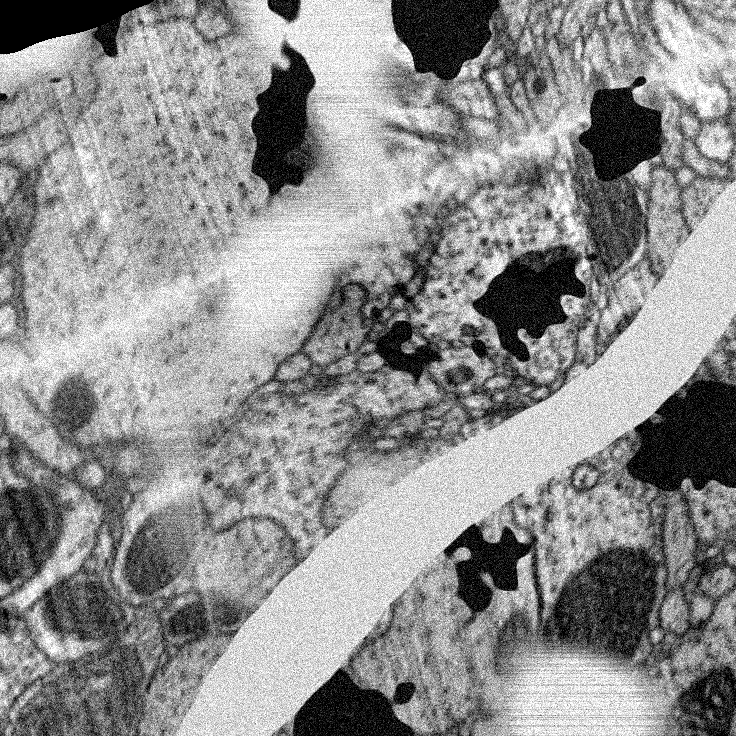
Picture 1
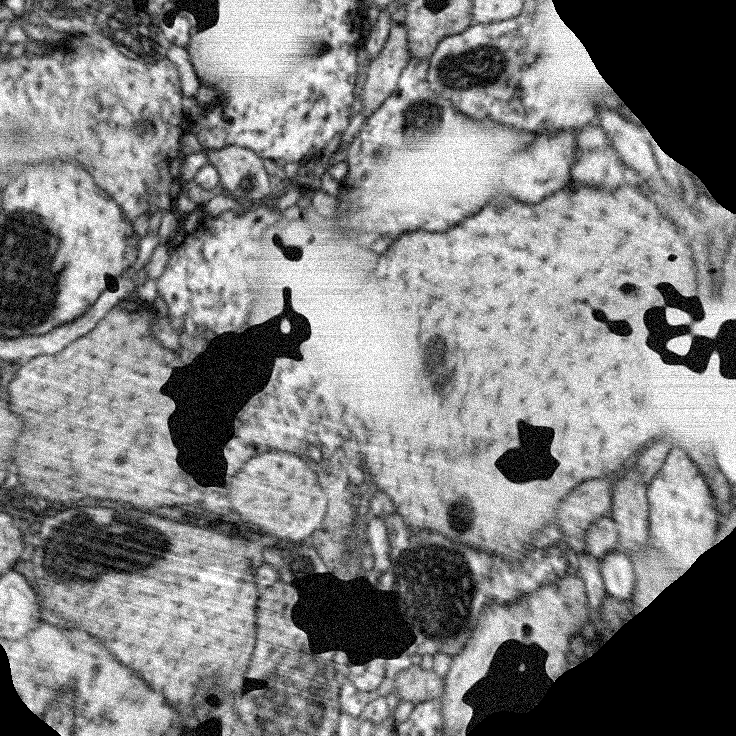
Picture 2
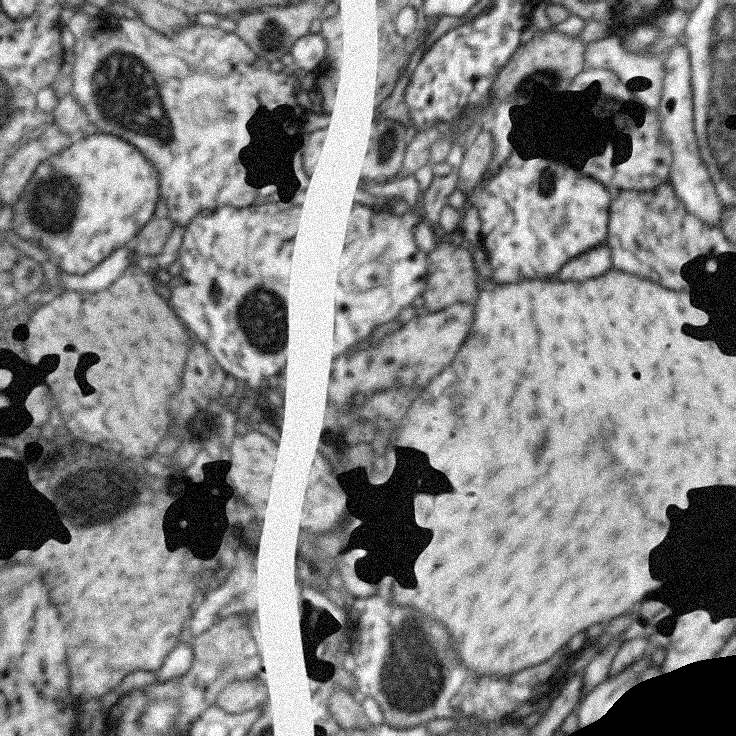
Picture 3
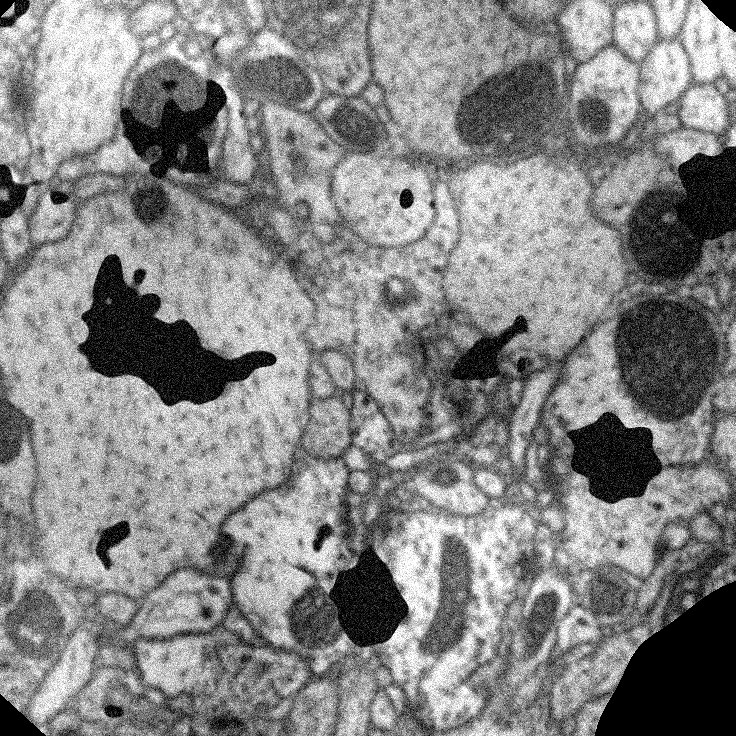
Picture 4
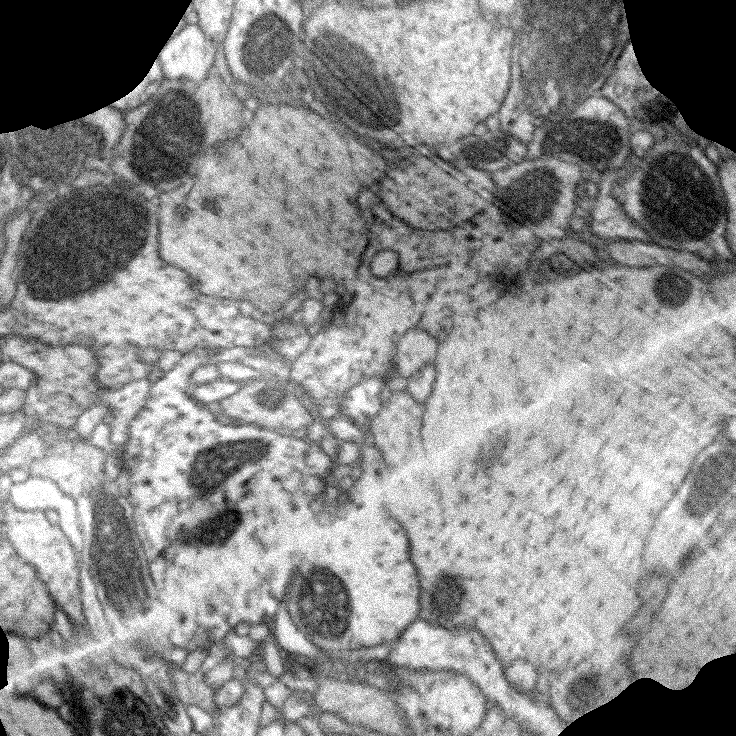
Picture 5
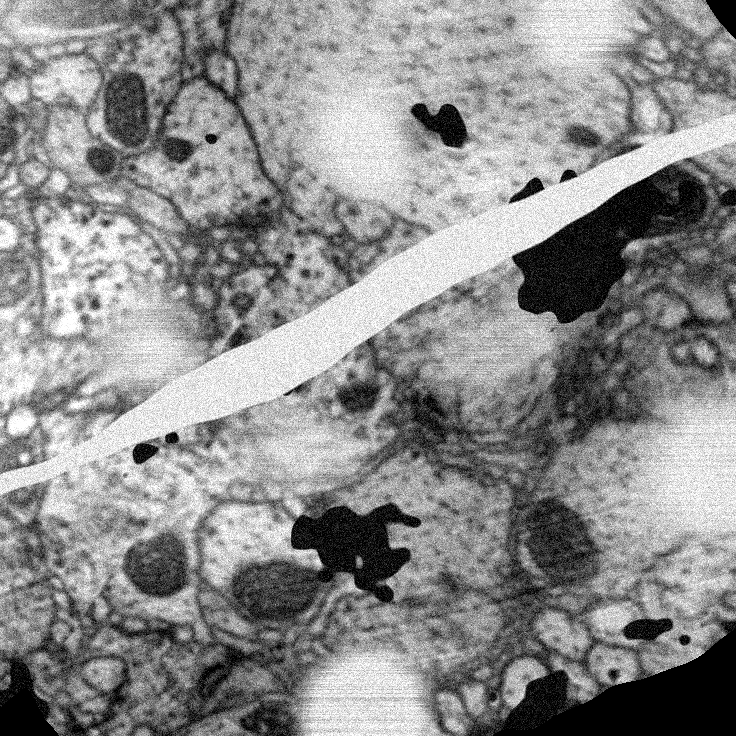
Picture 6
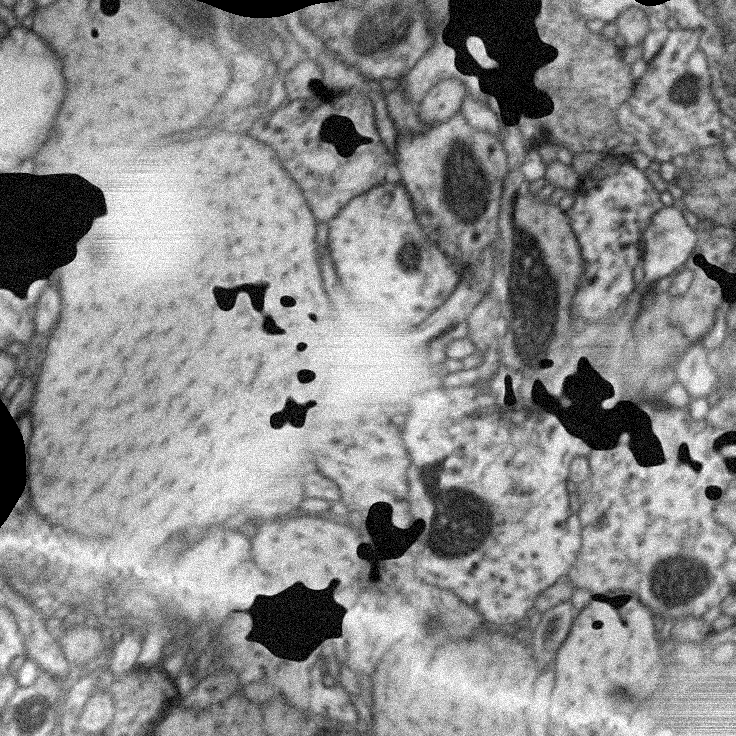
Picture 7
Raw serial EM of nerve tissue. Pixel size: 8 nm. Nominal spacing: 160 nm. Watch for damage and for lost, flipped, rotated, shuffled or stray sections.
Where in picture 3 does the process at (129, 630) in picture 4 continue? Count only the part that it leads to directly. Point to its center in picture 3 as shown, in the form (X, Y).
(598, 260)

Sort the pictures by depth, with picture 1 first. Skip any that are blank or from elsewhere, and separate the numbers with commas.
1, 5, 4, 2, 6, 3, 7

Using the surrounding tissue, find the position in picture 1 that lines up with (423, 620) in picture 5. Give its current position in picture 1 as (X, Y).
(313, 142)

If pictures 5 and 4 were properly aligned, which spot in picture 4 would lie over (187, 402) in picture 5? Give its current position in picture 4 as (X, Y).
(503, 500)

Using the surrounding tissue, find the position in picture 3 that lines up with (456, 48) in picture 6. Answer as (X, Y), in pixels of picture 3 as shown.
(636, 483)

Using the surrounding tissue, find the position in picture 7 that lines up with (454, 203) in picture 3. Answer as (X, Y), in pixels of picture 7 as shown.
(474, 338)

